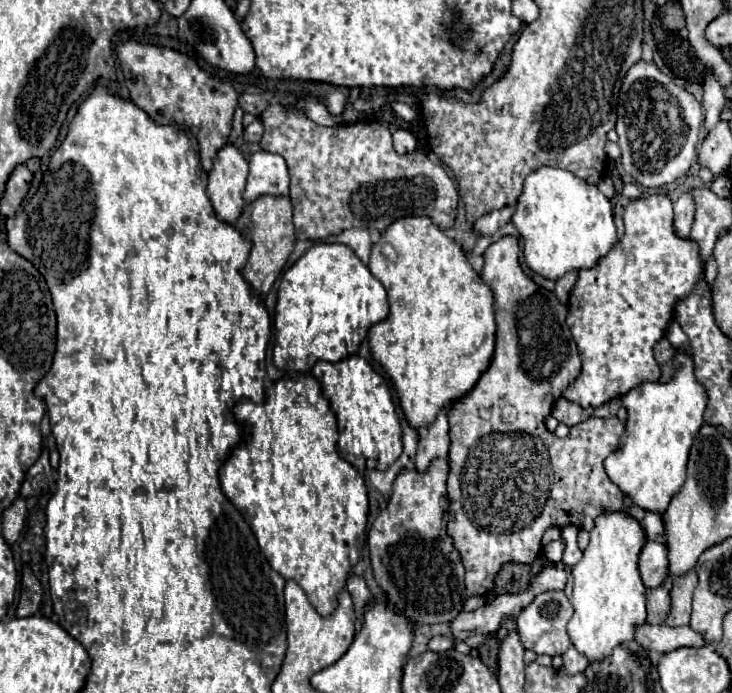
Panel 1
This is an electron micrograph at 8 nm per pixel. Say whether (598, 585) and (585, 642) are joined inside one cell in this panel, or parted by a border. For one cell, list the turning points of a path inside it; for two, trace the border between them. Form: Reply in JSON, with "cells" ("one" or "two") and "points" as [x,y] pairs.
{"cells":"one","points":[[593,613]]}

